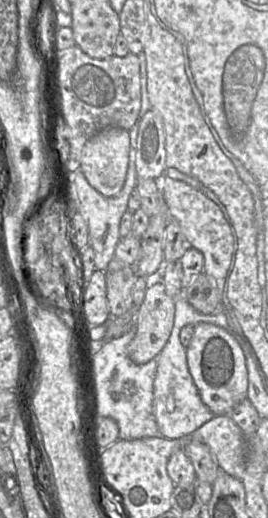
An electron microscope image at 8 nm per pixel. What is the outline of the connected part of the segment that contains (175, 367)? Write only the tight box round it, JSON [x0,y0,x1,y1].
[153,295,231,440]

